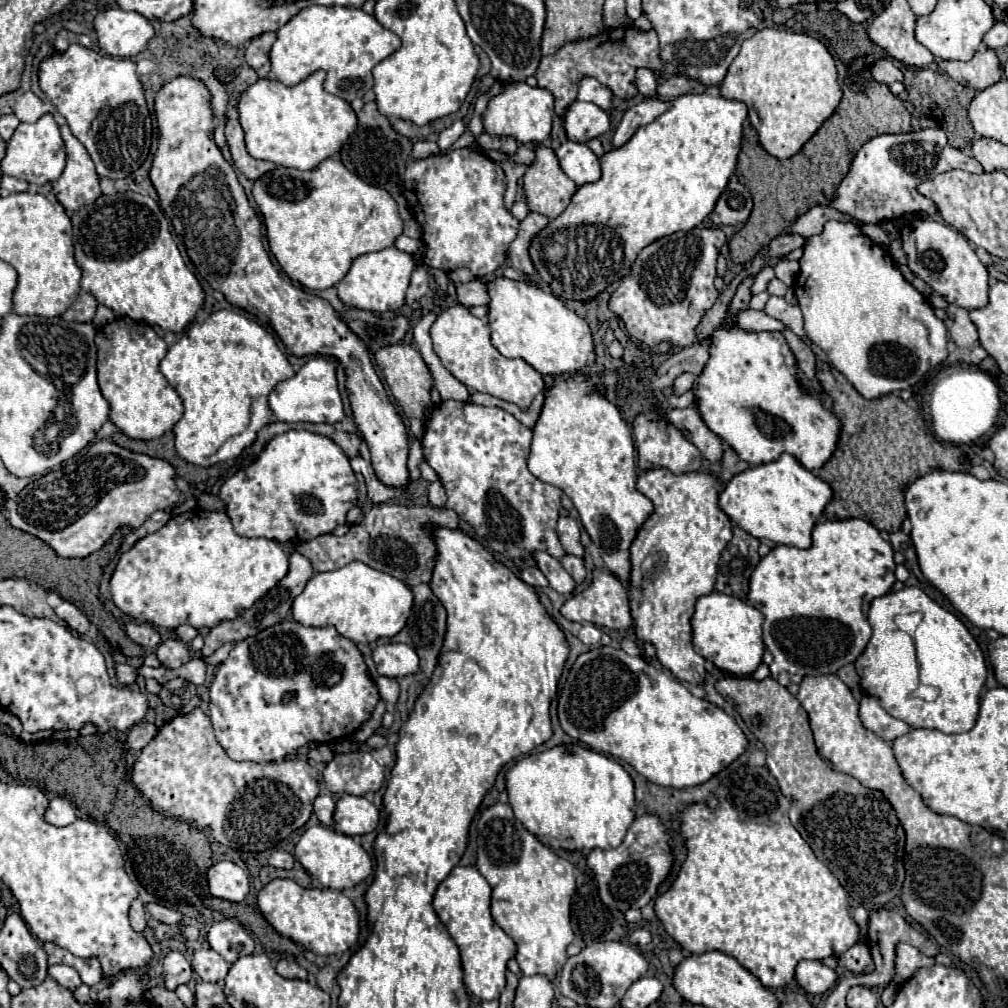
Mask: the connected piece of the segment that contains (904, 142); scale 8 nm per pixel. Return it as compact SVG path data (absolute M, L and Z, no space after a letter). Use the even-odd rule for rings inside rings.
M921 129L899 135L877 135L861 145L849 167L849 173L839 183L829 207L849 213L859 221L873 225L899 219L901 215L917 211L925 211L931 217L937 213L937 207L932 200L917 191L917 185L925 179L933 179L941 171L951 169L963 169L969 173L983 171L981 163L975 157L967 157L965 153L947 143L943 129Z

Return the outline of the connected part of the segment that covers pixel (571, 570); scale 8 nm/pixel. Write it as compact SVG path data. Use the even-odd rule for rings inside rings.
M563 555L561 557L561 565L575 579L575 583L583 583L583 579L585 579L585 565L583 565L583 559L581 557Z

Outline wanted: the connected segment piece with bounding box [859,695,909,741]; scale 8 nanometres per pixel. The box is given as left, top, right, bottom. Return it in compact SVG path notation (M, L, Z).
M863 695L859 703L859 719L865 729L877 733L885 741L893 741L895 737L901 737L909 731L909 725L905 721L891 717L871 695Z

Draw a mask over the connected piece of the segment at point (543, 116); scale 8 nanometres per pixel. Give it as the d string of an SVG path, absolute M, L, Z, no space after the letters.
M525 81L511 83L503 93L489 101L489 107L483 113L483 125L487 133L493 135L511 135L519 143L543 143L551 133L553 121L553 103L555 97L551 91L541 87L531 87Z

